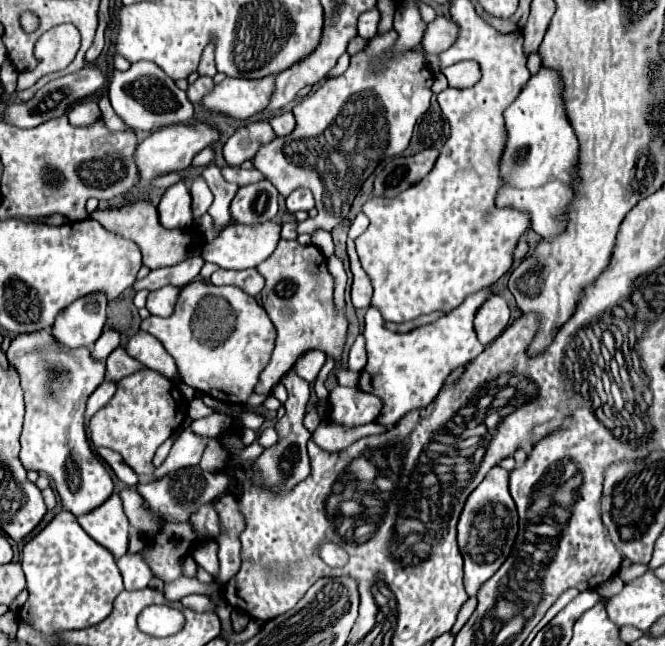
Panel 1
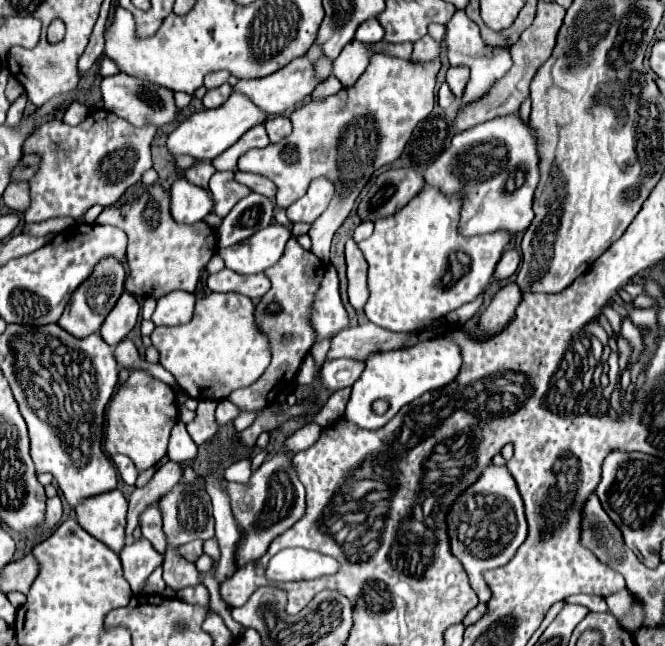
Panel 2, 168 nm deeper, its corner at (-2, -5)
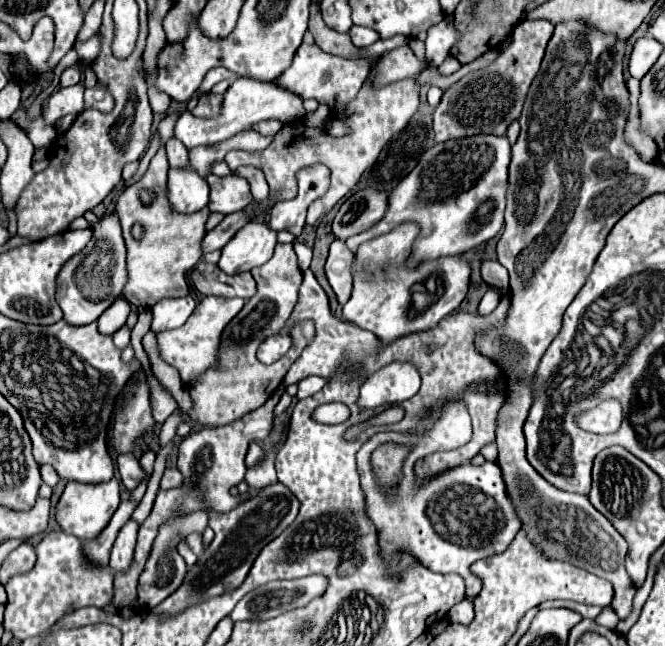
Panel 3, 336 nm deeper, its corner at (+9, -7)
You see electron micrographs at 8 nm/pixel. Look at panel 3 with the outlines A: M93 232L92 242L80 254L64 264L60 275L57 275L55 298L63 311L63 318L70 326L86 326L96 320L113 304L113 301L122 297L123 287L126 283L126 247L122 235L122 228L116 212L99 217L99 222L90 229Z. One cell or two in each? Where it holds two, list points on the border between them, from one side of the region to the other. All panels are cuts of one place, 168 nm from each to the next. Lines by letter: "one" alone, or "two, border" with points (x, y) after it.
A: one

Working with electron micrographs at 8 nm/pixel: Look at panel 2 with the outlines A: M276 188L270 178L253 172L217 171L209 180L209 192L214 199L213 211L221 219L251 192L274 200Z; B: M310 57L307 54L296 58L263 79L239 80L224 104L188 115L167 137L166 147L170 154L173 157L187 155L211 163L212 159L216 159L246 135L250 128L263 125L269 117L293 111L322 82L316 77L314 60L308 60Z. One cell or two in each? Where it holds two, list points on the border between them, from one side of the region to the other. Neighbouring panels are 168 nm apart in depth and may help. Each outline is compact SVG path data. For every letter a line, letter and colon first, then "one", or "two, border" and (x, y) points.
A: two, border (235, 172), (234, 178), (238, 182), (245, 184), (251, 191)
B: two, border (233, 91), (243, 93), (269, 116)

